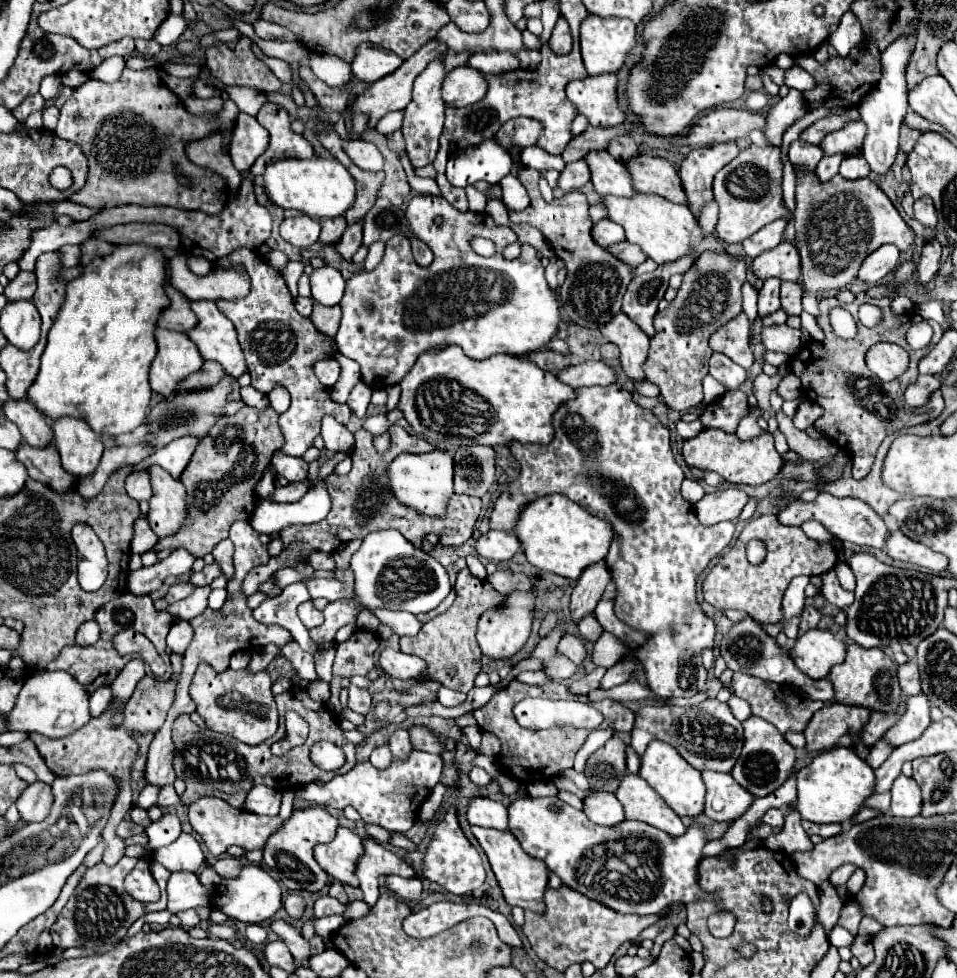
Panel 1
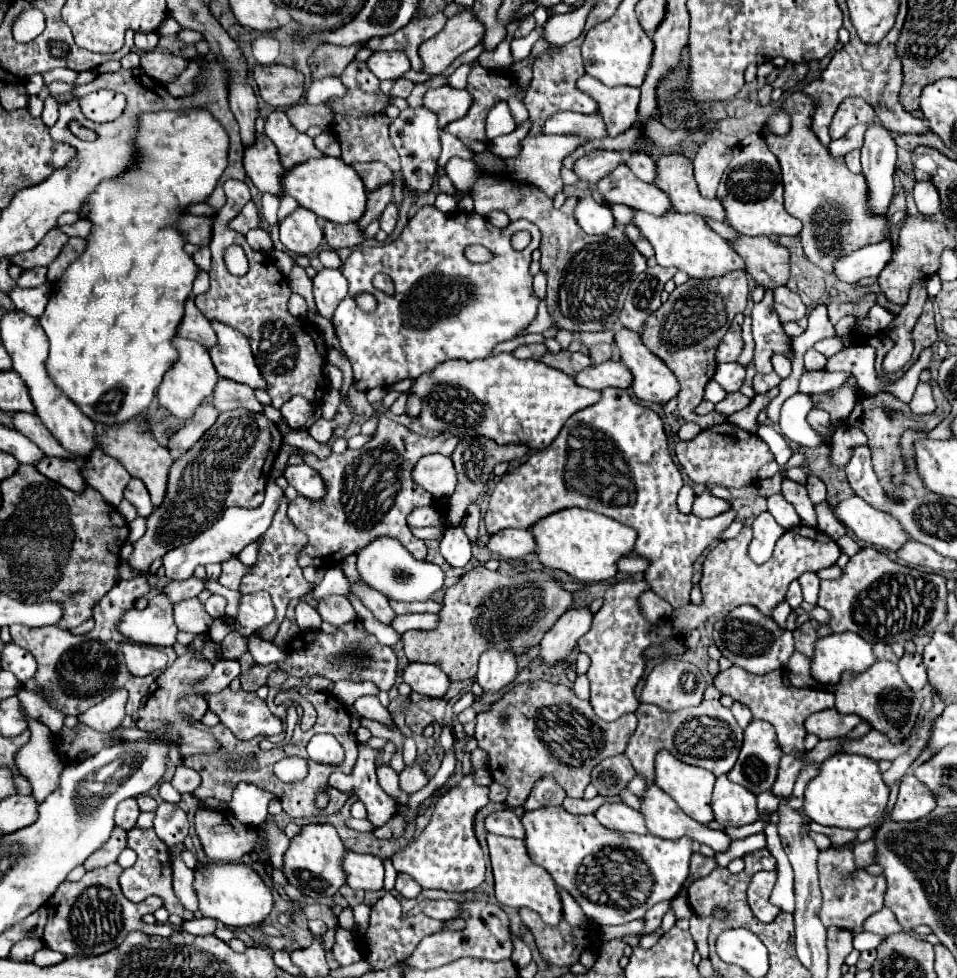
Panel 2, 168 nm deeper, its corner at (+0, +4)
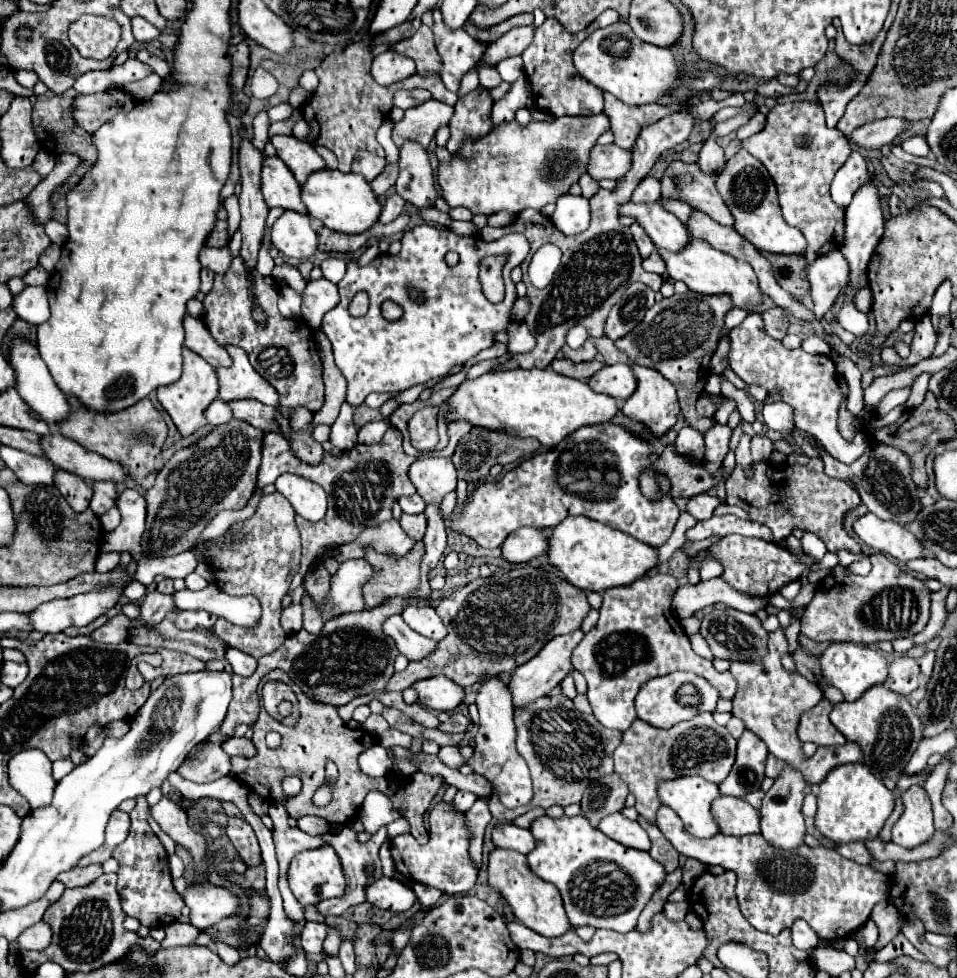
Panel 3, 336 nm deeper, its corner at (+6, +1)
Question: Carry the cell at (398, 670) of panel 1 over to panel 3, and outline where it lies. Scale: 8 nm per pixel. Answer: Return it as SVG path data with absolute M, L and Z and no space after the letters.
M430 677L416 681L412 689L418 691L418 703L426 709L454 711L464 697L464 691L446 677Z

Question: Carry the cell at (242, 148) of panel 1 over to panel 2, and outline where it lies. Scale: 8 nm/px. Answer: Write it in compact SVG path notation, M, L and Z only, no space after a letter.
M258 134L256 144L244 150L244 168L262 194L282 196L282 176L286 170L280 164L276 146L266 136Z

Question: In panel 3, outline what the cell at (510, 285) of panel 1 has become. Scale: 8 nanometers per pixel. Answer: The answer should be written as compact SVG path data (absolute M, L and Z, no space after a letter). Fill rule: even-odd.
M422 223L404 233L402 251L398 255L382 253L364 267L358 265L358 259L350 259L346 275L338 283L340 303L322 319L322 331L332 343L336 365L348 381L346 401L352 407L358 407L370 393L396 393L432 381L492 347L496 343L494 335L508 331L512 323L512 305L518 295L510 271L526 259L528 251L528 239L520 233L510 233L486 243L480 235L462 237L452 229ZM448 251L460 255L458 265L450 267L446 263L444 257ZM500 253L510 253L502 271L506 297L502 303L494 305L480 289L478 265L486 255ZM410 289L422 291L424 301L414 301ZM358 291L370 295L370 307L364 317L352 317L348 311L348 305ZM386 299L392 299L404 309L404 315L398 321L386 321L382 317L380 305Z

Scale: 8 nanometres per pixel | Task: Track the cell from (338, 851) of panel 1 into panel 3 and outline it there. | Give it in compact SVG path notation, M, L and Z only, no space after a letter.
M380 877L366 887L366 901L380 909L390 909L394 913L400 913L412 907L412 903L416 901L416 895L404 883L396 879Z

